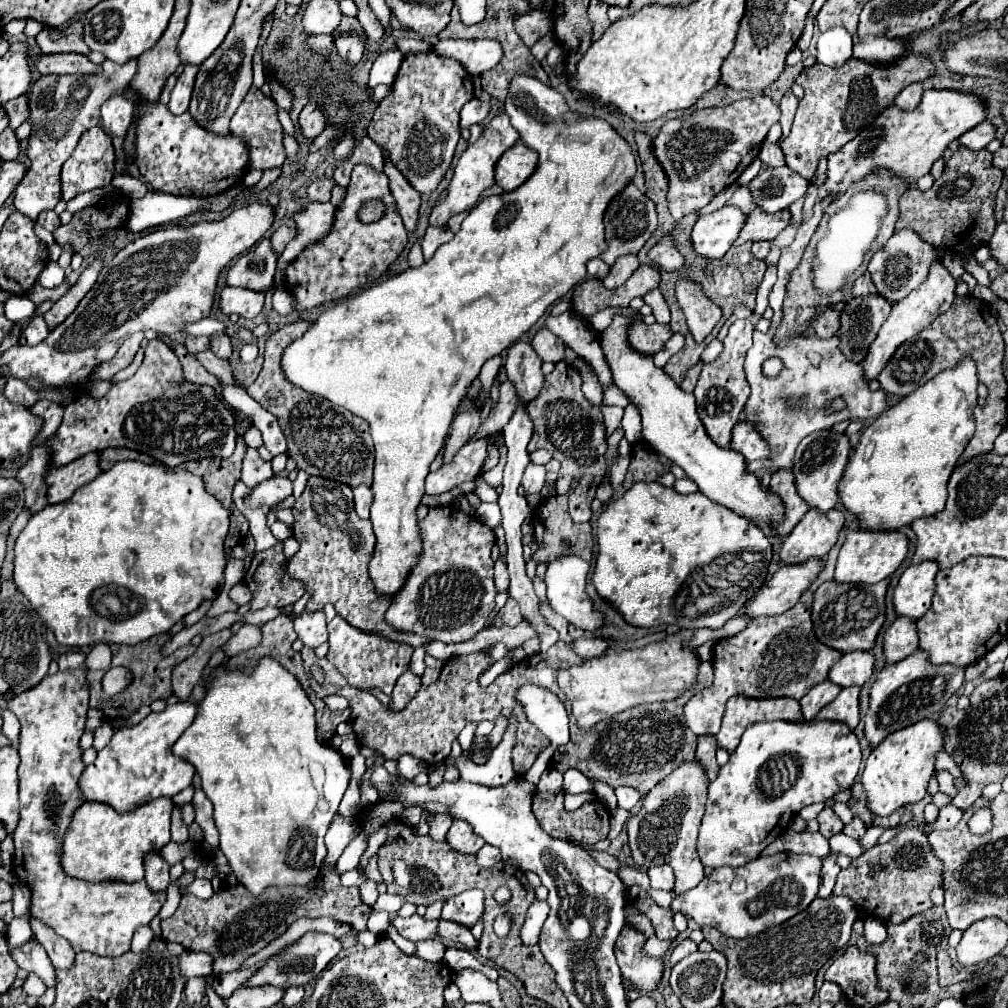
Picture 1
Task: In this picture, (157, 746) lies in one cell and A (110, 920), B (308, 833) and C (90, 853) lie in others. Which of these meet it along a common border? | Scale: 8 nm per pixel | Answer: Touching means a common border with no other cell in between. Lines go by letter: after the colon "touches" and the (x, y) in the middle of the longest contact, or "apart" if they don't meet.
A: touches (79, 785)
B: touches (179, 737)
C: touches (127, 811)

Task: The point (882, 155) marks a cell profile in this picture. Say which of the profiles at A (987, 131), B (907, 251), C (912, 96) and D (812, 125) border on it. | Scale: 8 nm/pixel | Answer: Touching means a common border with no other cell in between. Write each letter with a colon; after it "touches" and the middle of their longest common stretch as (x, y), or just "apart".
A: touches (969, 129)
B: apart
C: touches (909, 110)
D: touches (861, 131)

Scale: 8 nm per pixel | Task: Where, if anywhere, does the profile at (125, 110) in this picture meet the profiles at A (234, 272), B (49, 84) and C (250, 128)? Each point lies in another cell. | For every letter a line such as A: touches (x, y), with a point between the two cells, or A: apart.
A: apart
B: touches (104, 102)
C: apart

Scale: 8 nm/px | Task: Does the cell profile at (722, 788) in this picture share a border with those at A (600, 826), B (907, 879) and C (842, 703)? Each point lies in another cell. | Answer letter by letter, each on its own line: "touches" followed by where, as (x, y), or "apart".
A: apart
B: apart
C: touches (834, 720)

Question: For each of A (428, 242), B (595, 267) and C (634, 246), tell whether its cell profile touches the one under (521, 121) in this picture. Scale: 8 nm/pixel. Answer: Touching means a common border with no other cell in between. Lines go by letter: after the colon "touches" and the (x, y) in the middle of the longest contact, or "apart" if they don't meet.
A: touches (438, 246)
B: touches (586, 262)
C: touches (603, 216)

